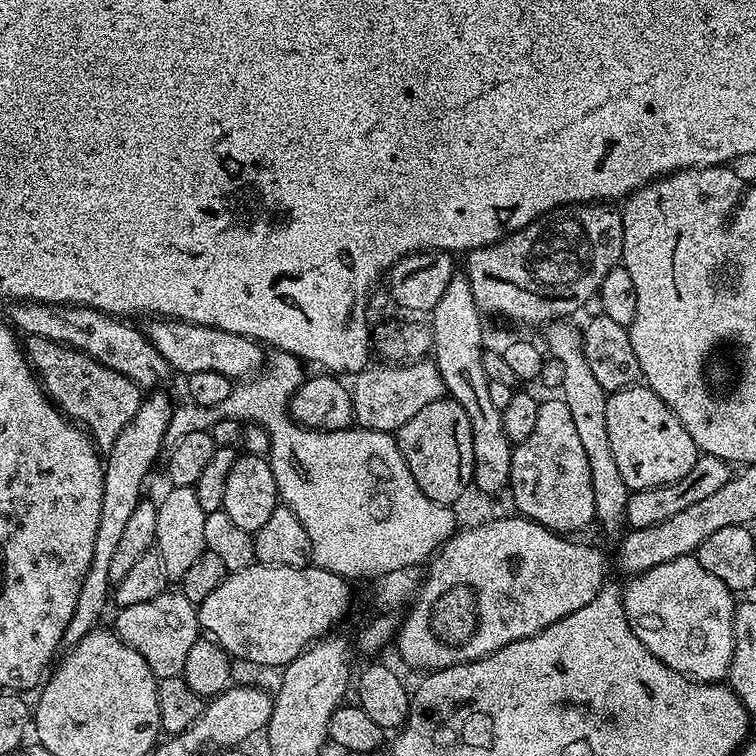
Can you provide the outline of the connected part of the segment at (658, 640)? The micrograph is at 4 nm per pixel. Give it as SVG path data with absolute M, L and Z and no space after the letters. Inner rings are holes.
M695 555L674 558L670 562L662 562L662 566L654 566L650 570L633 575L632 580L622 588L624 597L624 613L628 619L630 630L666 666L678 670L683 676L691 676L696 682L720 682L728 675L728 667L734 654L734 614L737 597L710 570L706 570L697 562Z

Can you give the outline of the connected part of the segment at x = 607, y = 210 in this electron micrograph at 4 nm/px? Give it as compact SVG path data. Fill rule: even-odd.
M608 202L563 204L497 244L467 253L466 275L481 313L493 312L516 324L541 326L579 313L586 298L599 292L602 278L621 263L623 218L612 208Z

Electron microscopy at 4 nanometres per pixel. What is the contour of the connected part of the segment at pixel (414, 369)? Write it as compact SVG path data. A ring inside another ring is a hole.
M435 359L410 360L407 362L379 362L355 373L351 381L354 421L359 427L375 432L399 432L422 406L441 399L445 395L442 374L438 374Z

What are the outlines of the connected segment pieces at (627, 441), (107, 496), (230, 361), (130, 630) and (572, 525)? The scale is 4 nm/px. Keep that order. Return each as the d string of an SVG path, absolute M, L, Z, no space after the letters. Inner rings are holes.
M647 386L623 388L621 392L611 393L606 402L606 434L610 434L610 450L614 450L614 462L618 462L618 470L629 490L637 488L653 488L670 482L678 482L686 470L694 466L698 449L690 434L686 434L686 426L672 409L666 407L662 398L654 394Z
M164 390L153 391L141 399L138 414L134 414L134 418L130 418L130 422L126 422L126 430L122 430L122 434L118 434L114 446L107 449L106 463L103 465L102 514L98 514L98 534L94 534L94 558L90 558L90 566L86 570L84 581L78 590L78 606L74 606L74 618L70 618L70 622L64 631L63 643L65 645L71 646L77 644L82 638L86 638L86 634L90 634L92 629L101 623L100 615L103 614L108 600L110 604L110 585L112 584L110 561L114 558L118 541L122 539L122 533L128 523L128 519L130 519L130 514L134 514L134 510L141 502L142 493L140 493L140 490L144 486L144 479L147 478L148 471L155 466L156 459L160 456L160 451L162 451L162 456L166 448L164 435L166 434L166 426L170 426L174 401L166 393L160 391Z
M152 318L145 324L148 325L143 325L144 335L158 350L158 354L166 358L169 369L173 373L181 372L184 378L199 374L201 370L214 370L214 374L226 374L226 378L240 382L255 376L266 363L266 352L259 340L251 340L242 334L230 334L230 330L167 318Z
M165 590L158 598L150 598L150 602L120 608L117 613L116 635L126 642L126 646L138 650L138 654L146 658L146 666L150 666L157 681L183 673L190 646L194 646L194 642L202 636L197 605L189 602L179 590Z
M540 400L538 419L530 438L526 442L515 445L510 462L510 478L508 488L512 492L512 504L519 515L541 524L557 534L576 534L579 528L596 520L594 510L594 486L590 486L590 462L586 462L586 450L582 450L582 441L578 438L578 430L574 427L566 400Z

